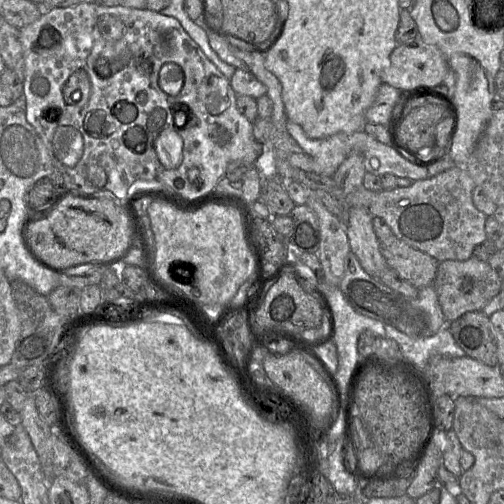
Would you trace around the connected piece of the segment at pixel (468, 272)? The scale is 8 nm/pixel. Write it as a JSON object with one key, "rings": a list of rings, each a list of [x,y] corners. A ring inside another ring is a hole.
{"rings":[[[471,256],[465,261],[439,262],[433,286],[443,315],[447,322],[451,322],[467,312],[481,311],[502,290],[502,281],[503,279],[487,262]]]}

